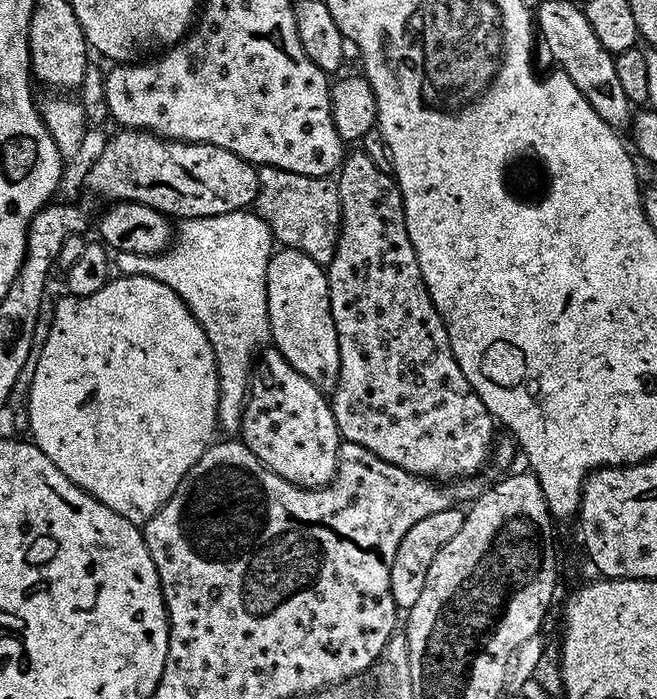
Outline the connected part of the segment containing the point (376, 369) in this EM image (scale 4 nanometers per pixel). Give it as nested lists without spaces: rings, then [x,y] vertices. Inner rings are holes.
[[[364,152],[358,153],[357,156],[349,155],[345,159],[338,173],[338,183],[340,201],[344,211],[344,226],[340,234],[340,245],[336,251],[334,262],[327,267],[326,271],[330,294],[332,295],[332,313],[338,330],[340,357],[342,358],[340,385],[336,388],[334,399],[331,401],[340,435],[347,443],[362,446],[366,450],[378,454],[378,458],[382,458],[383,461],[390,462],[420,479],[429,479],[440,484],[471,479],[475,477],[472,475],[483,468],[490,456],[496,423],[492,415],[486,410],[484,403],[478,398],[478,394],[470,386],[466,374],[462,374],[462,370],[454,358],[454,350],[444,325],[444,319],[440,317],[434,302],[430,298],[428,287],[422,278],[422,270],[416,257],[416,251],[410,242],[410,234],[404,217],[404,195],[400,193],[400,187],[395,179],[388,172],[387,174],[384,173]]]

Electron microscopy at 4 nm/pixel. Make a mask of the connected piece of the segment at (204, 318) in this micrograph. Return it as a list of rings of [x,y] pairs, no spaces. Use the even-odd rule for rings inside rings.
[[[250,210],[187,220],[179,226],[173,248],[167,252],[160,256],[120,252],[114,266],[123,277],[149,277],[170,286],[182,298],[215,348],[220,391],[228,392],[228,400],[220,400],[220,404],[232,404],[232,392],[240,392],[240,388],[251,391],[256,356],[271,343],[268,274],[275,236],[259,213]]]

